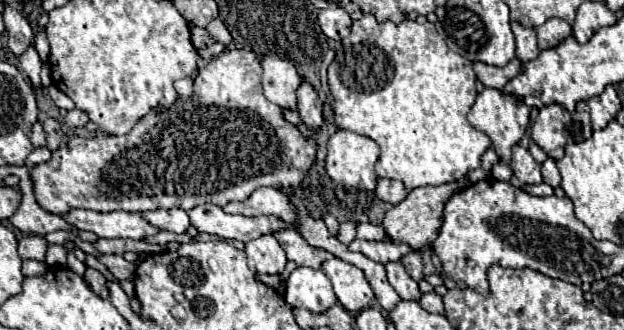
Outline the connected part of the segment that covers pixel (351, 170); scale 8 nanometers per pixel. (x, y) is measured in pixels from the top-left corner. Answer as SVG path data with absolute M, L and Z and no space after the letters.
M338 129L328 141L326 173L332 181L344 187L374 191L376 175L374 163L378 161L378 145L354 131Z

